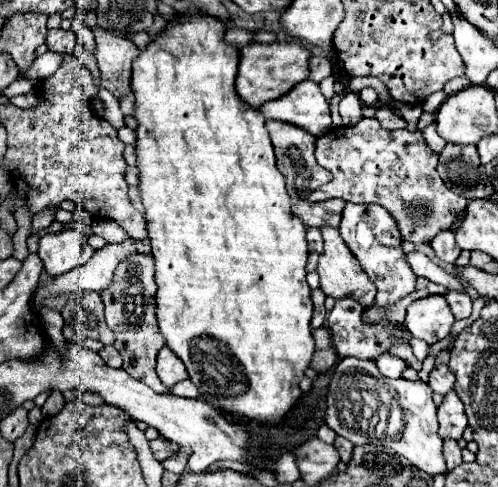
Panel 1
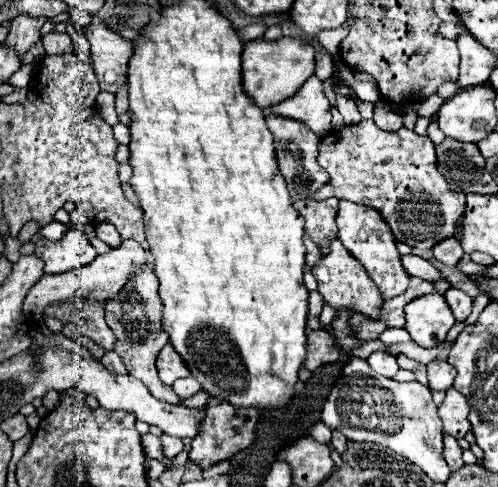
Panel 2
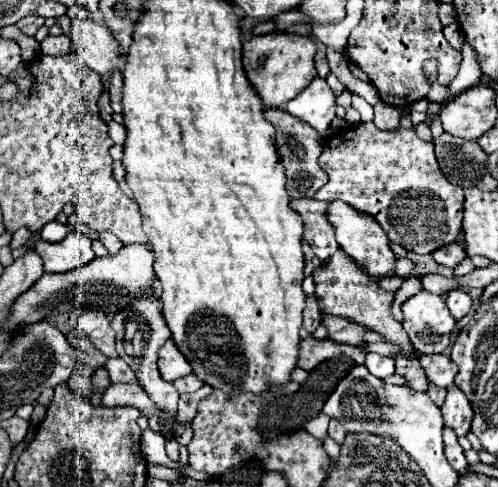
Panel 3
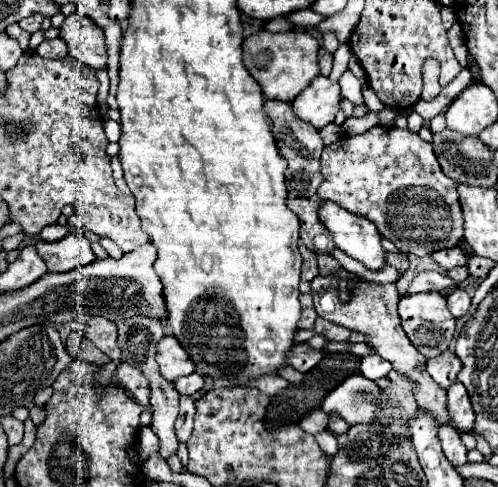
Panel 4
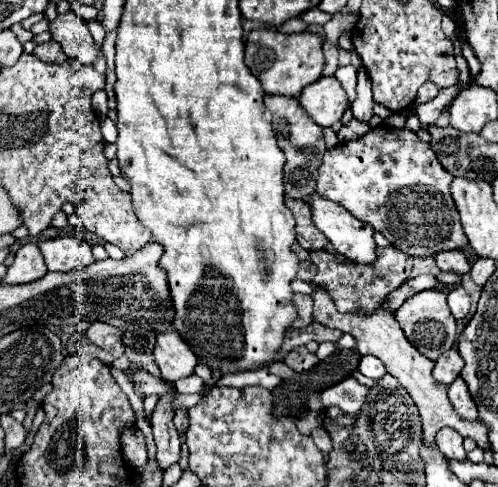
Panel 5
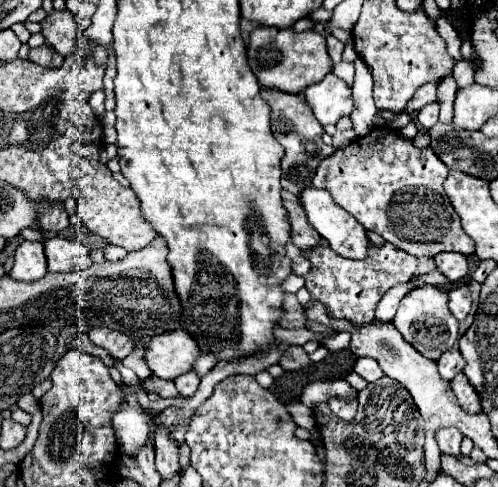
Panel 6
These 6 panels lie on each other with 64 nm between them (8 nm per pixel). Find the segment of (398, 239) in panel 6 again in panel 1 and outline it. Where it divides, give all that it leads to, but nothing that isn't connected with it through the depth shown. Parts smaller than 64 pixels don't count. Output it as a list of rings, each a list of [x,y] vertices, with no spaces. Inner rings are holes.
[[[362,118],[354,126],[340,126],[332,132],[320,136],[316,140],[316,160],[326,160],[326,168],[332,172],[332,182],[320,186],[318,190],[310,192],[306,198],[308,202],[320,202],[328,198],[342,198],[346,202],[366,202],[366,204],[380,204],[384,206],[398,222],[402,238],[410,240],[414,244],[430,242],[438,232],[452,228],[458,214],[466,208],[468,200],[456,196],[444,180],[440,178],[436,166],[438,166],[438,154],[432,152],[420,132],[408,132],[408,130],[384,130],[376,118]]]

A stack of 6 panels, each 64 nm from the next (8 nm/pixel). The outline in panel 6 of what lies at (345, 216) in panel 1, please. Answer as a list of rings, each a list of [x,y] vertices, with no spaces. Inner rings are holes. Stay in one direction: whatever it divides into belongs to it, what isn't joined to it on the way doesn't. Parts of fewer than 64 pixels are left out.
[[[306,188],[300,198],[298,198],[308,214],[308,222],[314,226],[314,230],[328,240],[330,248],[334,252],[338,252],[344,258],[354,258],[354,260],[364,260],[368,256],[368,248],[370,248],[370,240],[368,240],[368,232],[364,230],[364,226],[358,224],[356,218],[352,218],[350,212],[346,212],[344,208],[340,208],[332,196],[328,196],[328,192],[318,190],[318,188]]]

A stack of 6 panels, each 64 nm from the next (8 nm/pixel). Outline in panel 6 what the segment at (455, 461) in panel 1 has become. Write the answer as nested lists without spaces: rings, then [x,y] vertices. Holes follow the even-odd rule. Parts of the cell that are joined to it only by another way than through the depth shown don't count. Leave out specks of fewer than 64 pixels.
[[[440,428],[436,432],[436,442],[442,454],[450,454],[450,456],[460,456],[460,442],[462,442],[462,434],[456,428]]]

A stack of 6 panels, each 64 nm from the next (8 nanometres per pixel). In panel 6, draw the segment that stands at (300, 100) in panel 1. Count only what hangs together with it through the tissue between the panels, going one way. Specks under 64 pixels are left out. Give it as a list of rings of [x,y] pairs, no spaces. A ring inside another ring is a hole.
[[[332,72],[326,74],[322,82],[308,86],[304,96],[306,96],[306,102],[312,108],[316,120],[322,126],[336,124],[342,116],[348,116],[354,106],[352,90]]]

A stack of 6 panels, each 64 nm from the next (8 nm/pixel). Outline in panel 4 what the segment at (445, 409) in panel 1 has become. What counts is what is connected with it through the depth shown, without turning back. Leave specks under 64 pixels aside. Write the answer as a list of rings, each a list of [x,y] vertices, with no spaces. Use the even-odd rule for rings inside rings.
[[[454,382],[448,388],[448,424],[458,432],[470,432],[474,424],[474,410],[468,400],[468,392],[460,382]]]

